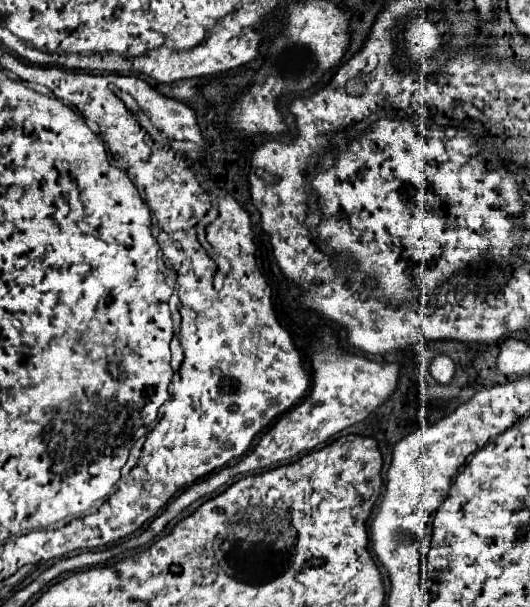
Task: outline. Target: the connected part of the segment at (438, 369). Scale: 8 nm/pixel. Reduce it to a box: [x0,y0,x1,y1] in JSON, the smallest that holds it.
[431,356,455,384]

